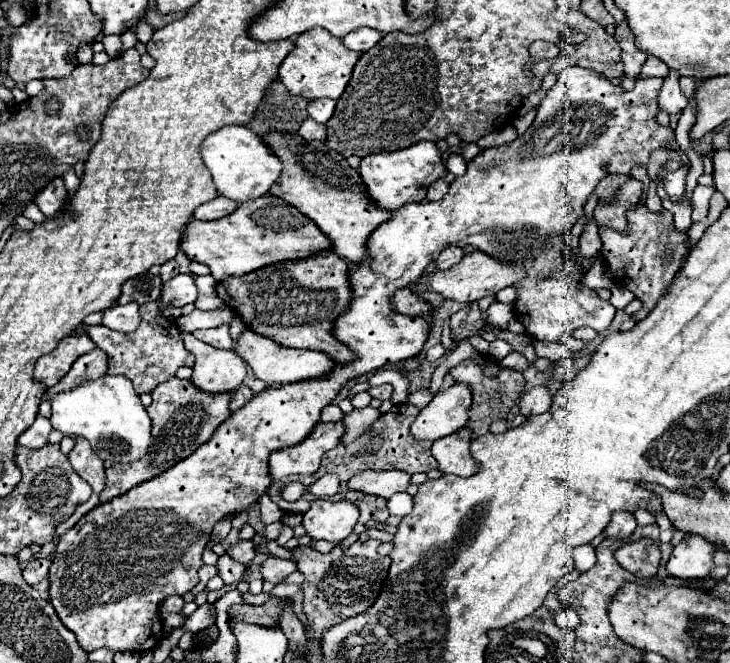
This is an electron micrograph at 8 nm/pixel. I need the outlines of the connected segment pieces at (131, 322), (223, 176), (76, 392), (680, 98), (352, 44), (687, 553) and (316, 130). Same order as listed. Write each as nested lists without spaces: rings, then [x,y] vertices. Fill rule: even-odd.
[[[114,304],[108,310],[104,310],[104,322],[106,328],[118,330],[118,332],[132,332],[140,324],[140,312],[138,304]]]
[[[224,126],[208,134],[200,144],[200,156],[206,168],[212,172],[218,194],[236,202],[264,196],[272,182],[276,182],[276,178],[280,176],[282,168],[282,162],[268,150],[262,138],[258,134],[252,134],[252,130],[248,130],[246,126]]]
[[[106,374],[98,380],[88,380],[72,390],[56,394],[51,402],[50,422],[54,430],[60,430],[64,436],[86,438],[92,444],[92,450],[102,460],[110,462],[132,462],[142,458],[148,454],[152,442],[152,422],[126,376]]]
[[[668,74],[668,78],[664,80],[664,86],[662,86],[662,92],[660,92],[660,96],[658,96],[658,106],[660,106],[660,110],[664,110],[668,116],[674,116],[674,114],[680,114],[684,108],[686,108],[686,104],[688,104],[688,100],[686,100],[686,96],[682,94],[682,90],[680,90],[680,86],[678,86],[678,74]]]
[[[358,28],[358,30],[350,32],[350,34],[346,34],[346,36],[342,38],[342,42],[344,42],[344,46],[348,46],[348,48],[354,50],[354,52],[366,52],[366,50],[370,50],[380,38],[382,38],[382,32],[378,32],[378,30],[374,30],[374,28]]]
[[[702,536],[684,538],[672,552],[666,568],[672,576],[682,580],[706,578],[714,566],[714,546]]]
[[[306,118],[306,120],[300,124],[298,134],[300,134],[304,140],[326,140],[326,126],[314,122],[312,118]]]

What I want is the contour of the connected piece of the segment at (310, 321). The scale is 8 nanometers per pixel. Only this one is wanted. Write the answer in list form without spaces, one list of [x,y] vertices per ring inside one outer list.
[[[334,250],[300,262],[280,262],[246,276],[230,276],[216,284],[218,296],[244,324],[280,346],[318,350],[334,362],[348,362],[354,354],[332,336],[332,324],[350,302],[348,264]]]

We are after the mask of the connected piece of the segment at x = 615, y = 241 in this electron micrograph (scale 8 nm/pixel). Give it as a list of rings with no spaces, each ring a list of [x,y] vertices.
[[[644,200],[638,202],[636,210],[626,212],[626,220],[630,230],[628,236],[622,236],[620,232],[608,226],[602,226],[598,234],[604,244],[602,256],[604,256],[604,262],[608,264],[608,270],[614,282],[618,286],[628,288],[642,302],[642,308],[632,316],[638,322],[644,316],[648,316],[652,306],[656,306],[656,300],[664,294],[664,288],[672,282],[674,274],[678,272],[688,252],[688,234],[676,230],[672,212],[666,212],[666,210],[652,212],[646,208]]]

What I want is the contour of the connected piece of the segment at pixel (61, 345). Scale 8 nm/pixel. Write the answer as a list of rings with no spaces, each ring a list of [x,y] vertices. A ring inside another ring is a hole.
[[[70,334],[70,336],[62,338],[58,342],[56,350],[38,358],[38,362],[34,366],[34,380],[44,384],[46,388],[52,388],[54,384],[58,384],[68,374],[70,366],[94,346],[96,344],[84,334],[82,336]]]

